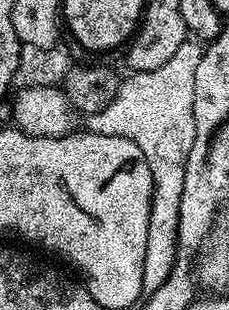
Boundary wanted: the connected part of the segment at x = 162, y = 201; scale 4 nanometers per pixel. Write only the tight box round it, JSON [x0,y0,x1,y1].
[86,42,204,293]

